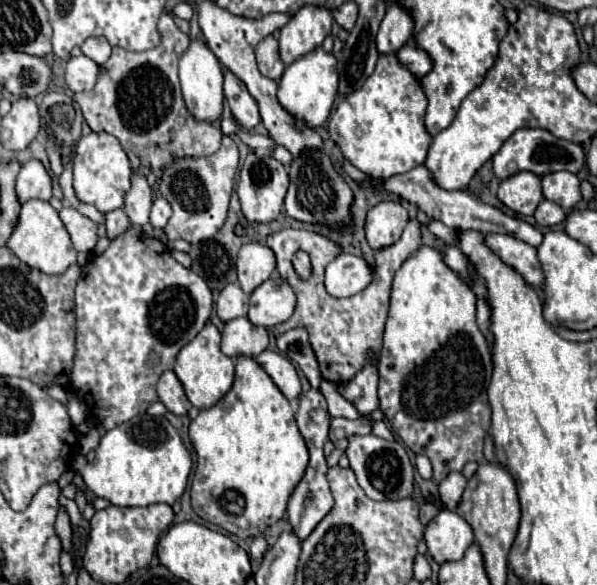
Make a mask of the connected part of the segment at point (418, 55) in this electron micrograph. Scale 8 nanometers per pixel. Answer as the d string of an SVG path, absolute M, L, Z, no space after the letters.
M403 46L397 56L417 78L423 78L433 68L433 60L429 58L429 54L417 46Z

